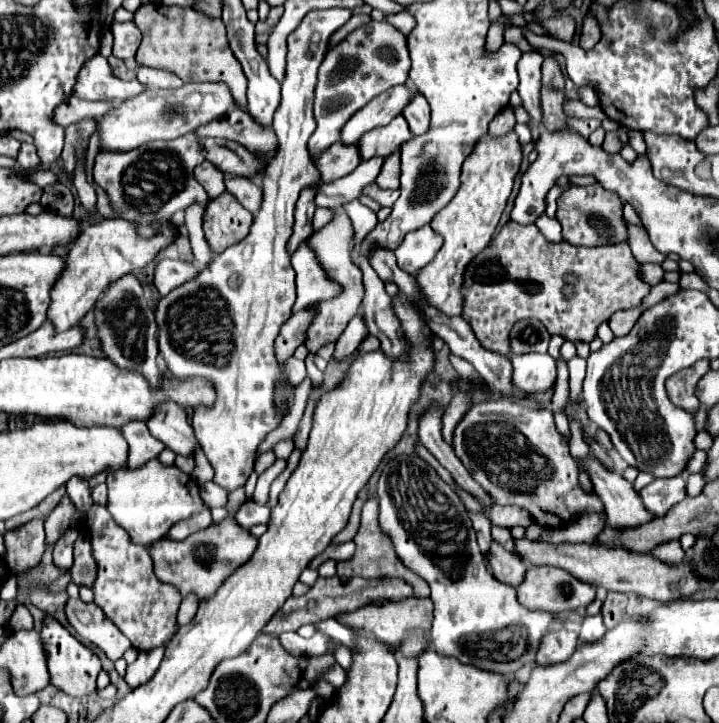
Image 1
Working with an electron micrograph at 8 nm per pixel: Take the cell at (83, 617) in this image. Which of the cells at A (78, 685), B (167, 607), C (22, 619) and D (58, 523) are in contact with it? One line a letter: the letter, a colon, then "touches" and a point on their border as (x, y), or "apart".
A: touches (82, 640)
B: touches (112, 623)
C: apart
D: apart

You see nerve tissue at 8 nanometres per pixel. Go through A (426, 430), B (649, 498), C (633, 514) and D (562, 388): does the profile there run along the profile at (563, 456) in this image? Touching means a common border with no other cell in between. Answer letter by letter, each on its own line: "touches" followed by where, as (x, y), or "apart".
A: touches (471, 475)
B: apart
C: touches (601, 500)
D: touches (555, 424)

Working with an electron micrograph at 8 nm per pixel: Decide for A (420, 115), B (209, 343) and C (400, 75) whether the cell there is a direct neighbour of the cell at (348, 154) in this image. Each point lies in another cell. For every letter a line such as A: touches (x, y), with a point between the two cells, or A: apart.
A: apart
B: touches (316, 169)
C: touches (325, 149)

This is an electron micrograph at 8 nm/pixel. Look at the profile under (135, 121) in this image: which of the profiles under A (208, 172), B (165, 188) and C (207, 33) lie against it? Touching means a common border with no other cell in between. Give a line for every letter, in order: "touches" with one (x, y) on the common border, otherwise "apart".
A: apart
B: touches (129, 149)
C: touches (215, 81)

